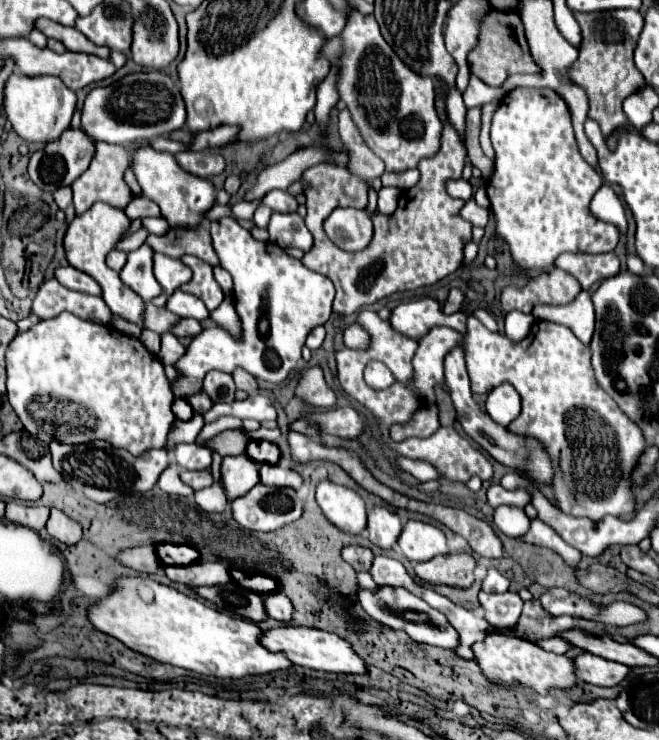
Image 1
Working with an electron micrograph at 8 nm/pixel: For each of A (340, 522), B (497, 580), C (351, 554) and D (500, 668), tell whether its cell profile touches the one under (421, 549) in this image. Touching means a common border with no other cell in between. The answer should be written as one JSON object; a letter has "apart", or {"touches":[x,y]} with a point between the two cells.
{"A":"apart","B":"apart","C":"apart","D":"apart"}

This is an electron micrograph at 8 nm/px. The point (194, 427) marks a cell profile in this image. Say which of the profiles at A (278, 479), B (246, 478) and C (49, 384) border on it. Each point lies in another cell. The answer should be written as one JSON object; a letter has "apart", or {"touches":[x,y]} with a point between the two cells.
{"A":"apart","B":"apart","C":{"touches":[168,433]}}

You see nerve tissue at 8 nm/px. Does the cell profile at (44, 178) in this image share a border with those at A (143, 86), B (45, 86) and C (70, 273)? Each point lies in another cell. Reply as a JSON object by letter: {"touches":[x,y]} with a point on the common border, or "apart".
{"A":{"touches":[87,133]},"B":{"touches":[59,136]},"C":"apart"}

